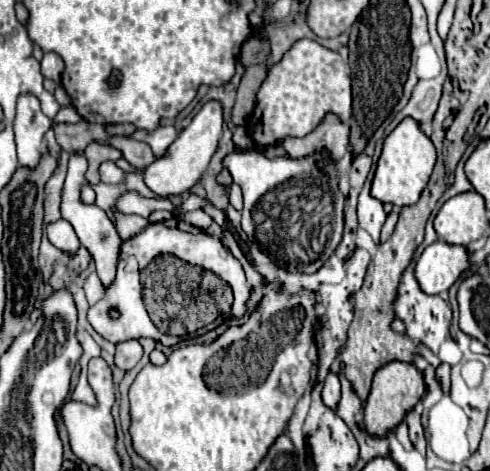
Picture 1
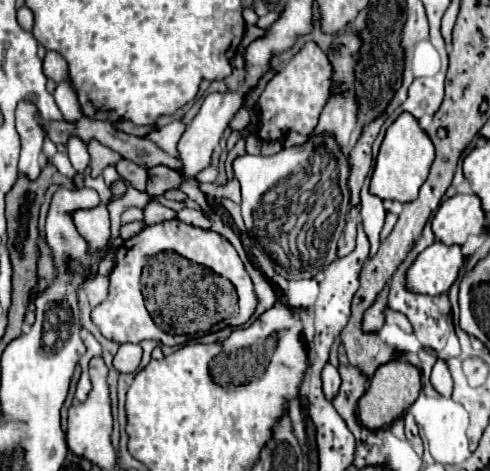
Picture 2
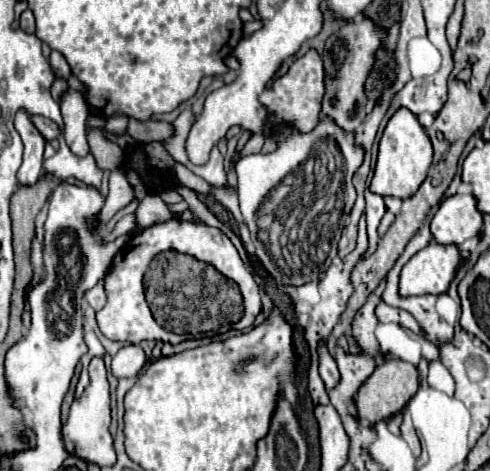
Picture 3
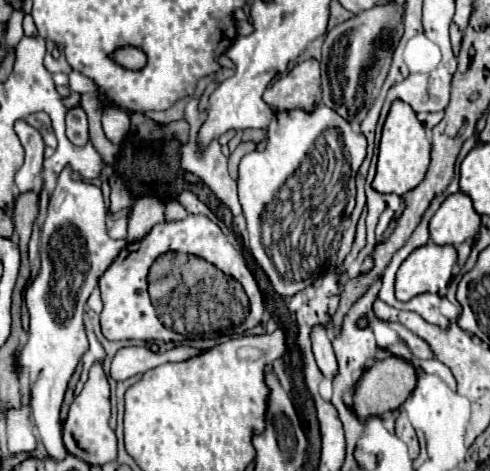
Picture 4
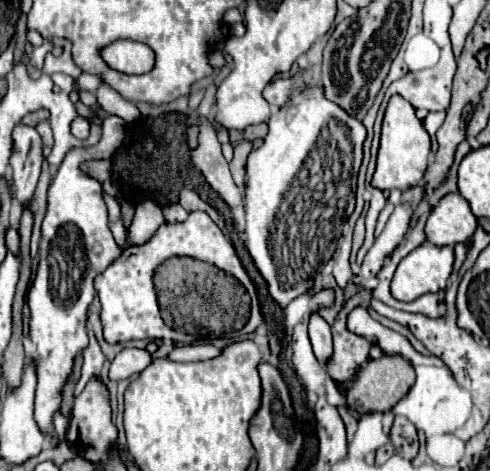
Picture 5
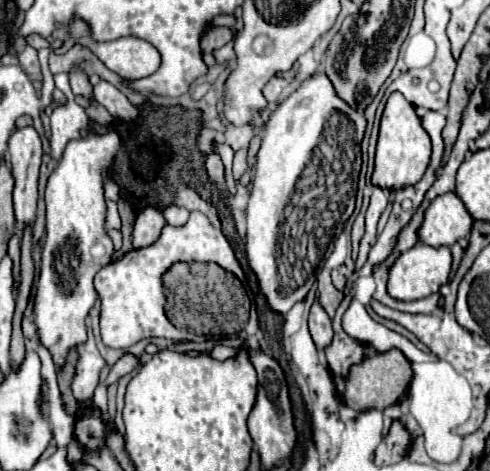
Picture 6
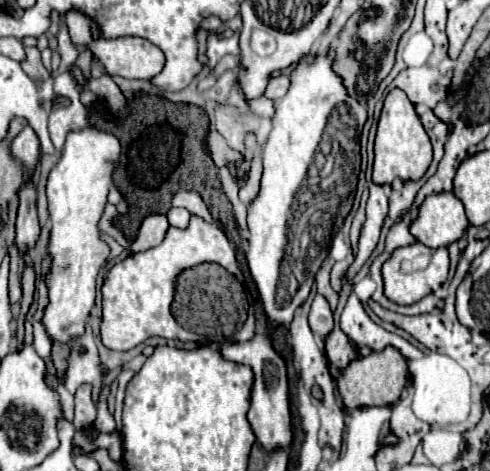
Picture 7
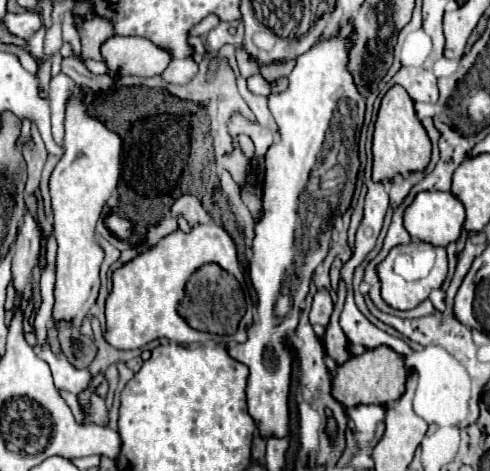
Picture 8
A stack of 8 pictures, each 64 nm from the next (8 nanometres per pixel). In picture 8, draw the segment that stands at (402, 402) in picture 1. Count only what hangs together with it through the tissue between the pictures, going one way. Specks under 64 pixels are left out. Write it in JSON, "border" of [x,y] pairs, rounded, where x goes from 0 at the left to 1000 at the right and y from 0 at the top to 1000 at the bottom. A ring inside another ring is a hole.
{"border":[[[771,735],[771,739],[747,743],[735,756],[714,756],[702,773],[686,781],[686,794],[678,803],[678,841],[706,866],[731,862],[731,858],[788,862],[824,837],[829,798],[833,790],[824,781],[820,756],[792,735]]]}

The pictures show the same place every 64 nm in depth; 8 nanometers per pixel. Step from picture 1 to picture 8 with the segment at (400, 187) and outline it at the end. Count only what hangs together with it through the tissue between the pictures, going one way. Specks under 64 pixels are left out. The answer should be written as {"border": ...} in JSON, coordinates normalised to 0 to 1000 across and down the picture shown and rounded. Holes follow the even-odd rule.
{"border":[[[812,178],[800,183],[776,221],[771,251],[763,263],[763,297],[759,297],[759,327],[763,327],[763,357],[759,357],[759,382],[800,382],[808,369],[849,365],[865,361],[878,340],[878,293],[849,251],[841,208],[824,187]]]}

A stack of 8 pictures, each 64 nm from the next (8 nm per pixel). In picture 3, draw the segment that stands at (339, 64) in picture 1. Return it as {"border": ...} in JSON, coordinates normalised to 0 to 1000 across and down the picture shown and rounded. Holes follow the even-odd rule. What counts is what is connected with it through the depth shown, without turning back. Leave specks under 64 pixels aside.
{"border":[[[629,106],[616,123],[608,123],[592,149],[555,174],[551,187],[543,187],[531,200],[531,217],[547,229],[555,255],[563,263],[571,259],[588,259],[608,268],[616,280],[633,280],[653,246],[653,221],[657,221],[657,204],[661,204],[661,140],[657,140],[657,123],[641,110]]]}

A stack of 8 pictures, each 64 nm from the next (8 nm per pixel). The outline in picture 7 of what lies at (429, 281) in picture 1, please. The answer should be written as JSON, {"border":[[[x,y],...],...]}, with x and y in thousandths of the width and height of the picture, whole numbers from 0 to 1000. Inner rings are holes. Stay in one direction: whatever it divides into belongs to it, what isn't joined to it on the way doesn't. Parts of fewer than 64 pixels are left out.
{"border":[[[845,514],[841,522],[829,522],[829,527],[808,527],[800,535],[800,544],[784,556],[780,565],[780,590],[784,590],[784,628],[816,650],[833,650],[833,645],[845,645],[849,637],[861,637],[869,624],[878,624],[886,611],[894,611],[898,603],[910,599],[910,586],[914,586],[914,531],[910,527],[894,527],[884,531],[857,518],[857,514]],[[853,539],[878,539],[882,552],[878,552],[878,565],[869,573],[857,573],[857,577],[841,577],[841,582],[816,582],[816,556],[824,548],[845,548]]]}

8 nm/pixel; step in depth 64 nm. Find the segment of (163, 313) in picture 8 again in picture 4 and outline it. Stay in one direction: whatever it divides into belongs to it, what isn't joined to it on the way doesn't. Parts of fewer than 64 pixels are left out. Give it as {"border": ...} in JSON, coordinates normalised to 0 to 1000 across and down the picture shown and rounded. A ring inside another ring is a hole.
{"border":[[[384,454],[384,463],[376,463],[367,471],[331,471],[331,476],[314,480],[294,510],[261,518],[241,539],[241,548],[224,561],[224,569],[204,586],[200,611],[204,611],[208,641],[212,641],[212,658],[204,667],[204,688],[208,688],[208,709],[220,722],[286,722],[290,718],[290,722],[306,722],[306,726],[322,726],[322,722],[373,726],[384,720],[384,713],[359,709],[359,705],[335,696],[306,641],[298,586],[302,586],[310,556],[339,535],[380,535],[380,539],[416,548],[420,556],[437,561],[457,582],[478,586],[498,607],[498,616],[510,633],[510,667],[506,667],[502,684],[486,696],[484,707],[498,709],[535,684],[535,667],[539,667],[535,624],[527,616],[527,603],[522,603],[514,577],[502,569],[494,539],[461,510],[457,493],[429,463],[420,463],[412,454],[404,454],[404,459]]]}

